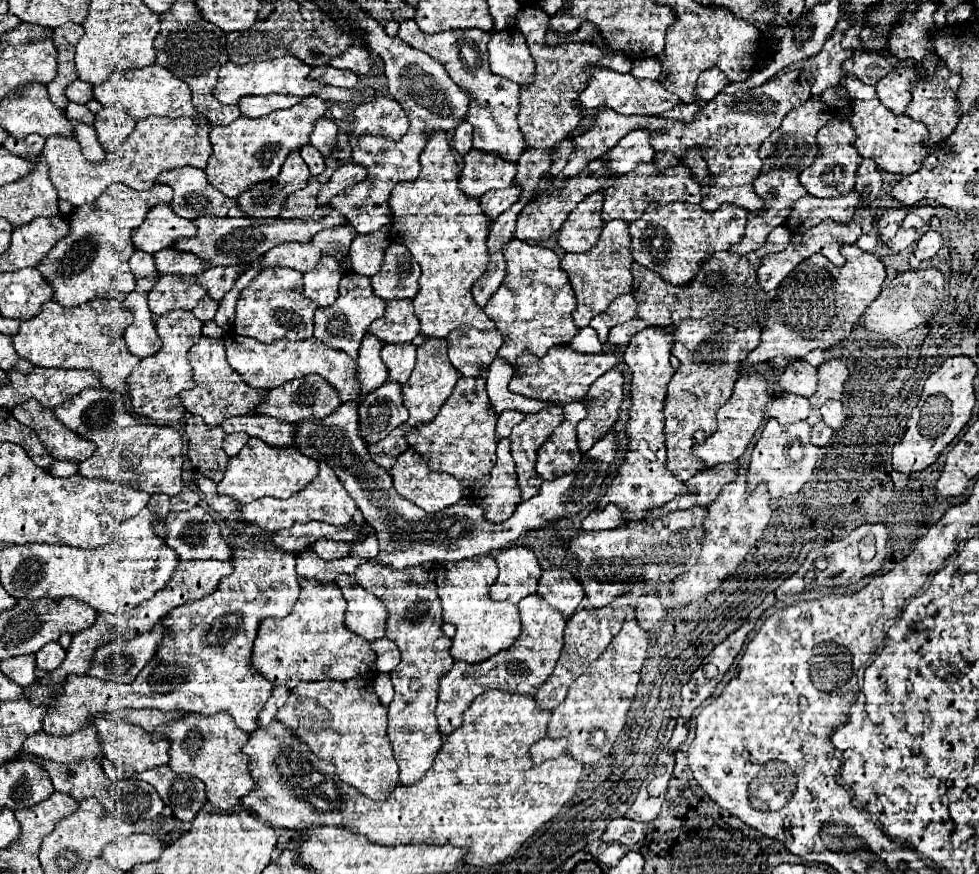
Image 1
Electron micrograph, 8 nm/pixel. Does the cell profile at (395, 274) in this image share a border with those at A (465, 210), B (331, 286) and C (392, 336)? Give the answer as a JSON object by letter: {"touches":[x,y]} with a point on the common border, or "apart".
{"A":{"touches":[415,261]},"B":"apart","C":{"touches":[400,300]}}

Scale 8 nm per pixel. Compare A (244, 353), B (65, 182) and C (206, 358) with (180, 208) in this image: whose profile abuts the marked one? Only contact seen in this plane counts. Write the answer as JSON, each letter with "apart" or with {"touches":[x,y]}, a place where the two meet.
{"A":"apart","B":{"touches":[179,167]},"C":"apart"}

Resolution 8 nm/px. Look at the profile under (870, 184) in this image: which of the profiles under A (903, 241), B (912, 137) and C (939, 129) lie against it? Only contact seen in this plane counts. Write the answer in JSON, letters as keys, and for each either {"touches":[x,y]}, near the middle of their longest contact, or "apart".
{"A":"apart","B":{"touches":[874,162]},"C":"apart"}

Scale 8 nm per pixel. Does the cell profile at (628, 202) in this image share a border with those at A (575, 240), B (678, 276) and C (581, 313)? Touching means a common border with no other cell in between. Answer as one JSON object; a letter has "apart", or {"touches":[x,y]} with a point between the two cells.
{"A":{"touches":[602,207]},"B":{"touches":[663,204]},"C":{"touches":[618,219]}}

